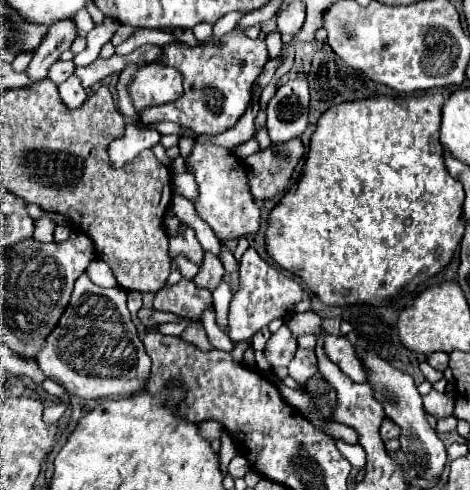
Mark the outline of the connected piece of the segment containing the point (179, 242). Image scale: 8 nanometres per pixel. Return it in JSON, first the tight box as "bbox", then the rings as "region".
{"bbox":[170,229,204,267],"region":[[[186,229],[182,235],[170,237],[170,255],[178,257],[180,253],[184,253],[192,263],[196,263],[200,267],[200,261],[204,259],[204,249],[200,247],[194,229]]]}

